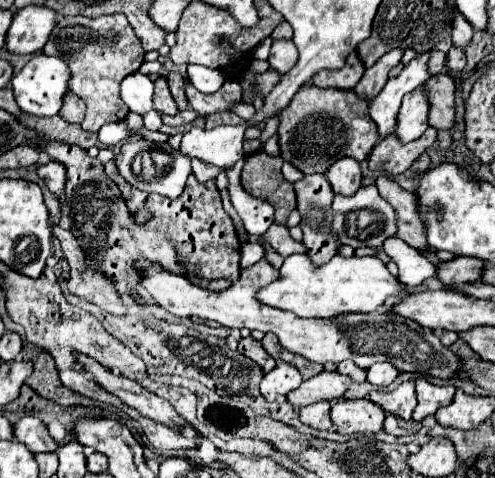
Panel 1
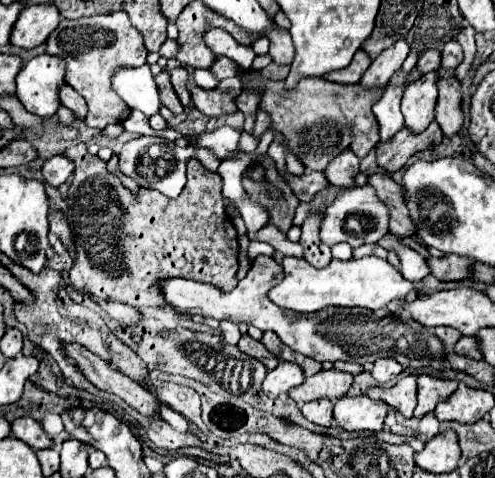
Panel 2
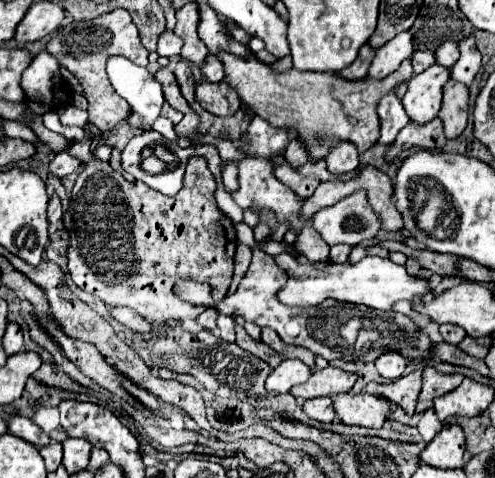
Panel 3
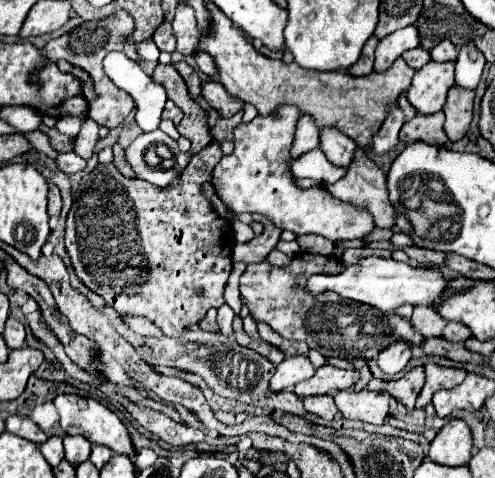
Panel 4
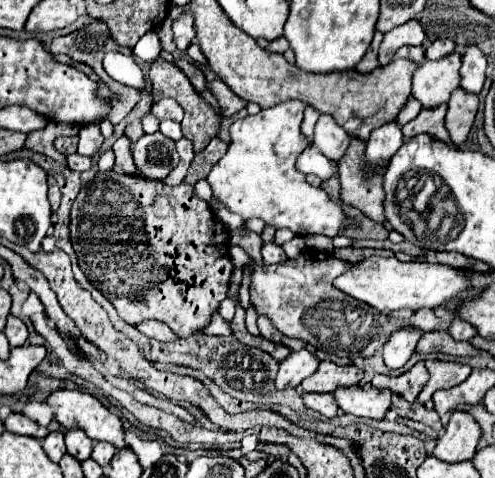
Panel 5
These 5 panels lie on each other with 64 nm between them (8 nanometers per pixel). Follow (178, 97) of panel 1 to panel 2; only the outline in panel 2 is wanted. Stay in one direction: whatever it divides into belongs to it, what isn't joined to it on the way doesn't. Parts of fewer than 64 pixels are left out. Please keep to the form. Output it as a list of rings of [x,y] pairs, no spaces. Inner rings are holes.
[[[174,68],[172,72],[170,72],[170,82],[172,82],[172,88],[174,88],[174,92],[180,96],[180,102],[182,102],[182,106],[186,108],[186,110],[192,110],[192,100],[190,100],[190,96],[188,96],[188,90],[186,90],[186,80],[188,80],[188,72],[184,70],[184,68]]]

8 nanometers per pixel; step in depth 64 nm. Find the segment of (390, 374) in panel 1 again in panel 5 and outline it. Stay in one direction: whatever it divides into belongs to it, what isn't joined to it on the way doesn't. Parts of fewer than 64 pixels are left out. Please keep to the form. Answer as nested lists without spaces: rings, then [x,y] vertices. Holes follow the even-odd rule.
[[[410,324],[404,326],[400,332],[394,332],[392,338],[382,348],[382,358],[384,358],[386,368],[390,370],[402,368],[408,362],[408,358],[414,354],[420,336],[422,332]]]

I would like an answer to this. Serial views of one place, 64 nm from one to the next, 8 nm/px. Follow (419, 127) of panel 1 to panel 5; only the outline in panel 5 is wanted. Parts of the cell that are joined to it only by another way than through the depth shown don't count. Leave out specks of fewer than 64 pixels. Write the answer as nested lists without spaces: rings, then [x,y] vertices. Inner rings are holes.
[[[452,52],[444,60],[424,62],[414,72],[412,80],[412,96],[422,104],[422,108],[436,108],[444,104],[450,94],[460,86],[458,80],[460,70],[460,54]]]

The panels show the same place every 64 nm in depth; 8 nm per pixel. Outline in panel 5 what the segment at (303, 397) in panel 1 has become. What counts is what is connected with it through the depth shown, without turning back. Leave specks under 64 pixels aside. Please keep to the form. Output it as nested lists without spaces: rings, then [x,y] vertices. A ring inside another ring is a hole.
[[[324,360],[320,362],[318,370],[300,384],[300,388],[302,392],[334,392],[340,386],[358,384],[362,376],[364,372],[356,366],[336,366]]]

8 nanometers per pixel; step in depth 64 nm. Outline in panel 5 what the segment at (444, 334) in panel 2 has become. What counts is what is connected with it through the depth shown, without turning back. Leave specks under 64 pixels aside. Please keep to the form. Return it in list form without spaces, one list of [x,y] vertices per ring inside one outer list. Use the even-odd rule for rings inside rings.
[[[456,318],[456,320],[450,324],[448,334],[450,334],[454,340],[470,340],[472,336],[476,336],[476,328],[472,328],[472,324]]]

